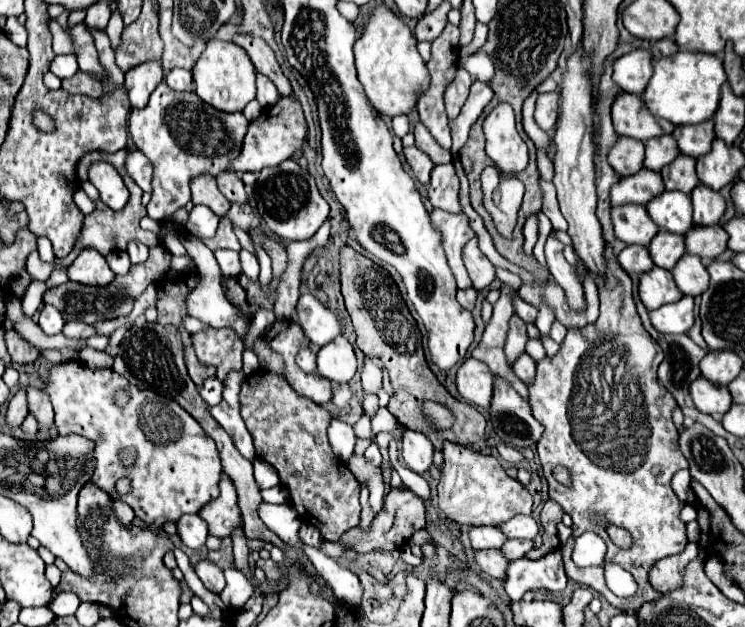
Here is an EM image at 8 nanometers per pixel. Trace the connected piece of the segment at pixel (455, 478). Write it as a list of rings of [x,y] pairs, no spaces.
[[[445,443],[443,447],[445,463],[439,481],[439,509],[453,521],[461,525],[499,525],[519,513],[529,515],[533,499],[529,491],[511,479],[501,467],[499,459],[491,455],[481,455],[477,451],[465,449],[455,443]]]

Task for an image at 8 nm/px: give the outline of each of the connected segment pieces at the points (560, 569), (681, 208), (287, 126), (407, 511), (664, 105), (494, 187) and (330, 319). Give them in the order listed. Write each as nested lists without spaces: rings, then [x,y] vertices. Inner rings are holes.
[[[561,551],[545,555],[539,561],[531,559],[515,559],[509,561],[505,591],[511,601],[519,601],[527,591],[547,589],[547,591],[563,591],[567,587],[567,575],[561,561]]]
[[[663,191],[645,205],[649,217],[659,229],[683,235],[693,227],[691,199],[681,191]]]
[[[283,97],[277,101],[277,105],[263,109],[259,119],[249,123],[249,131],[243,139],[243,147],[237,159],[231,161],[233,171],[243,173],[243,171],[263,171],[265,167],[277,167],[285,159],[289,159],[303,143],[307,133],[307,123],[301,111],[299,101],[291,101],[289,97]]]
[[[397,487],[391,489],[385,497],[385,507],[383,513],[375,517],[375,525],[371,523],[369,531],[347,531],[339,543],[345,547],[351,547],[357,553],[373,553],[373,551],[393,551],[403,547],[415,531],[425,529],[425,507],[423,499],[417,497],[413,491],[407,487]]]
[[[677,51],[671,57],[653,61],[653,77],[641,93],[641,99],[655,117],[667,119],[673,125],[695,125],[713,117],[719,103],[719,89],[725,81],[723,61],[717,55]]]
[[[491,165],[481,175],[483,183],[483,203],[491,213],[499,233],[503,237],[511,237],[515,227],[517,211],[523,199],[523,183],[515,175],[507,175],[499,171],[499,167]]]
[[[305,293],[299,297],[293,321],[303,329],[307,339],[317,347],[327,345],[341,333],[341,325],[333,311],[323,307],[313,295]]]

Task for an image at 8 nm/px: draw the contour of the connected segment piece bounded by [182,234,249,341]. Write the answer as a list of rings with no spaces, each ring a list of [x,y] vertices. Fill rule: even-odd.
[[[186,234],[182,238],[182,244],[185,247],[187,253],[192,257],[197,266],[197,271],[200,275],[200,281],[197,283],[197,287],[187,295],[187,315],[189,317],[195,317],[211,327],[233,327],[235,331],[239,331],[241,339],[245,341],[245,333],[249,331],[249,323],[243,323],[243,315],[239,315],[239,311],[235,311],[235,307],[231,307],[231,303],[227,303],[225,295],[223,295],[223,289],[221,289],[221,269],[219,269],[219,263],[213,255],[211,249],[203,247],[203,243],[196,237]]]

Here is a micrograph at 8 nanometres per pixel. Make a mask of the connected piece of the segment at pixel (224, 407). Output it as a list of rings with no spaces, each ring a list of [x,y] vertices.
[[[231,371],[225,381],[223,381],[223,401],[215,407],[211,407],[211,415],[215,421],[229,433],[233,439],[237,451],[249,459],[255,461],[255,449],[253,449],[253,439],[239,415],[239,392],[243,381],[245,380],[243,371]]]

